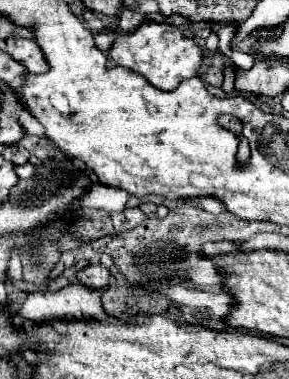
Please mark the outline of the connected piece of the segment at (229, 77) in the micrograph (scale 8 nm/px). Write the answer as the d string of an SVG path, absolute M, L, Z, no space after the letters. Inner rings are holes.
M230 64L228 67L225 66L223 69L224 80L221 88L224 92L232 92L235 89L235 68L236 66L234 64Z

